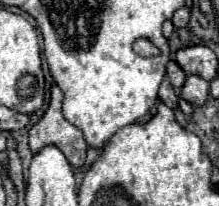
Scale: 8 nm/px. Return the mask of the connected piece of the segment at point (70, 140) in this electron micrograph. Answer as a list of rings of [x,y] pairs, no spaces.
[[[54,84],[51,88],[51,99],[46,113],[42,119],[29,130],[28,143],[32,153],[40,151],[44,145],[56,145],[64,151],[66,159],[74,165],[80,167],[84,165],[88,145],[84,141],[84,135],[80,129],[68,123],[64,119],[62,111],[62,102],[64,95],[60,88]]]

